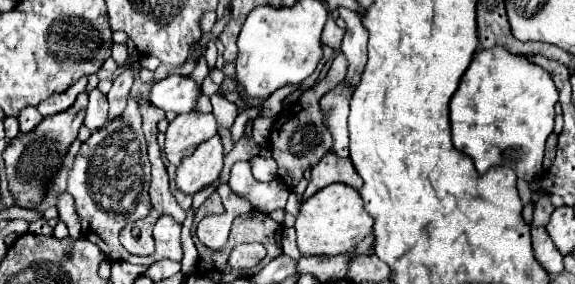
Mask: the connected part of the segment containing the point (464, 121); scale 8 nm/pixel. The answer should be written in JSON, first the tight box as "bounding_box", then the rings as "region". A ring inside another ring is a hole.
{"bounding_box":[451,46,557,182],"region":[[[503,46],[481,50],[473,56],[451,98],[453,144],[473,158],[479,174],[493,166],[509,166],[519,178],[531,182],[543,172],[543,152],[547,136],[553,132],[555,104],[557,88],[541,66],[503,50]]]}

